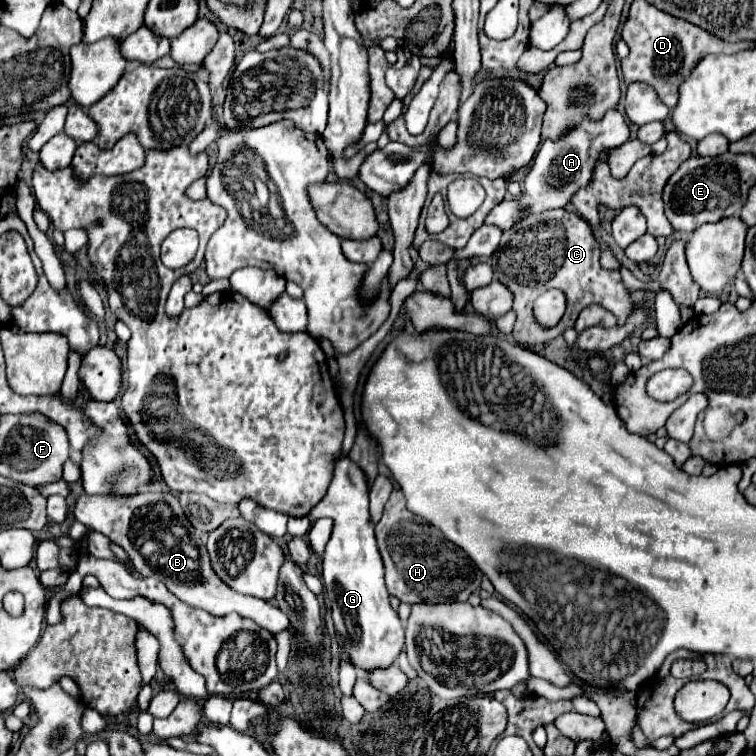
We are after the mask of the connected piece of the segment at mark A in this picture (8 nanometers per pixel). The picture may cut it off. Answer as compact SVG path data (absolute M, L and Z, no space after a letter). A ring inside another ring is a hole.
M610 109L600 123L584 121L580 127L568 131L566 137L562 137L560 141L544 141L534 159L532 169L526 175L522 197L516 199L514 203L498 203L486 215L484 223L498 225L500 229L508 229L520 219L516 215L516 209L520 209L522 205L528 205L530 213L566 207L570 203L570 195L578 187L584 187L588 183L588 179L592 175L592 167L594 167L594 163L598 163L602 151L610 149L610 147L618 147L618 145L626 143L628 139L630 139L630 127L628 127L626 119L622 117L622 113L618 109Z

